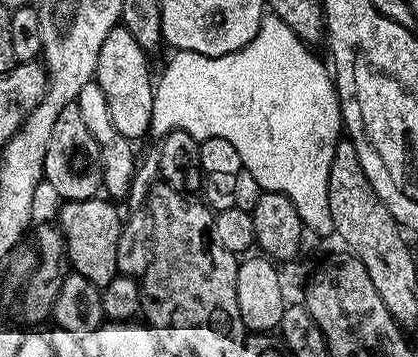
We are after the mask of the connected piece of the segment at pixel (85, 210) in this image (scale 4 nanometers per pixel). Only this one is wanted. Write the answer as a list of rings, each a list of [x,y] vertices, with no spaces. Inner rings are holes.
[[[96,196],[80,202],[64,201],[63,230],[61,241],[65,247],[65,258],[74,273],[85,276],[100,288],[109,285],[116,278],[117,242],[121,229],[119,214],[110,206],[112,203],[106,197]]]

